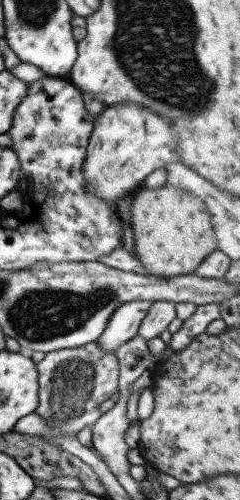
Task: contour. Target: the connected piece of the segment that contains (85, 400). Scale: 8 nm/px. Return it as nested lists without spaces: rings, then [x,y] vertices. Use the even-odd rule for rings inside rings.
[[[99,341],[50,351],[36,364],[39,373],[39,403],[37,415],[45,417],[51,431],[75,436],[78,431],[101,417],[99,406],[119,391],[119,361],[115,353],[105,355]]]

